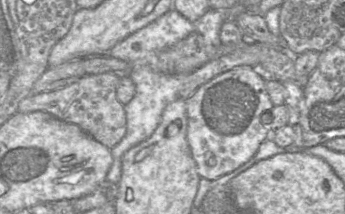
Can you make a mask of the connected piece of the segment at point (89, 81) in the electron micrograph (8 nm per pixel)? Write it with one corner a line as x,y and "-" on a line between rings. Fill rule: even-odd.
113,73
88,75
58,90
31,93
19,102
17,112
44,111
61,121
77,125
93,139
112,149
122,140
127,130
124,105
116,96
119,79

